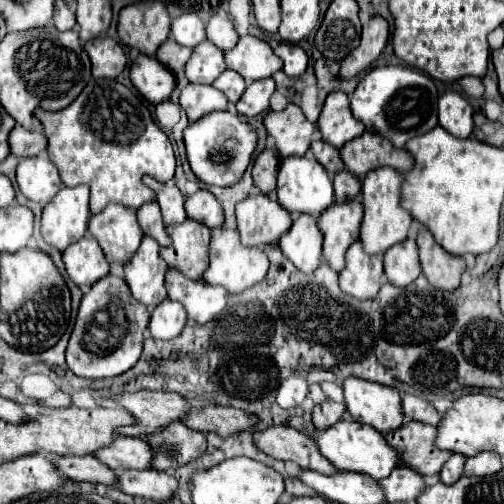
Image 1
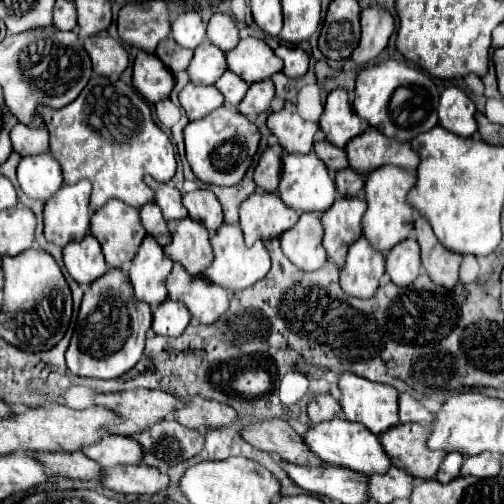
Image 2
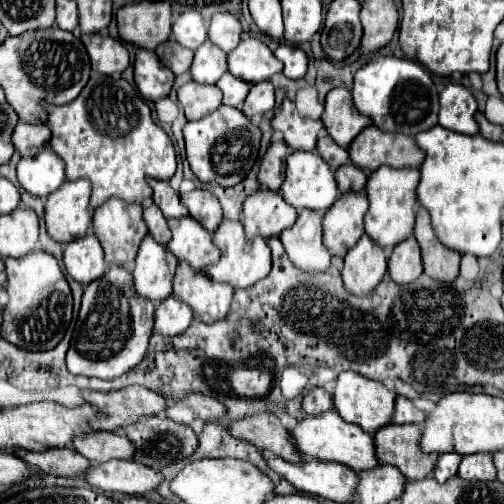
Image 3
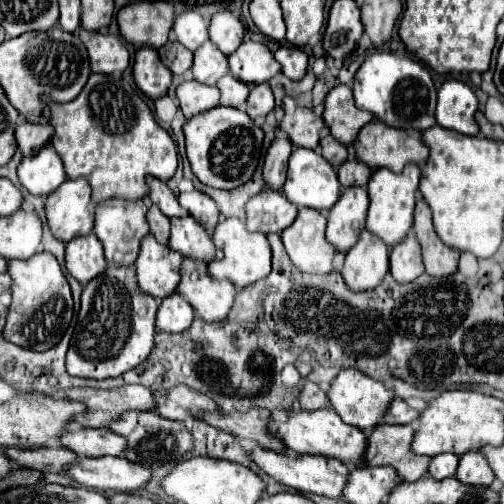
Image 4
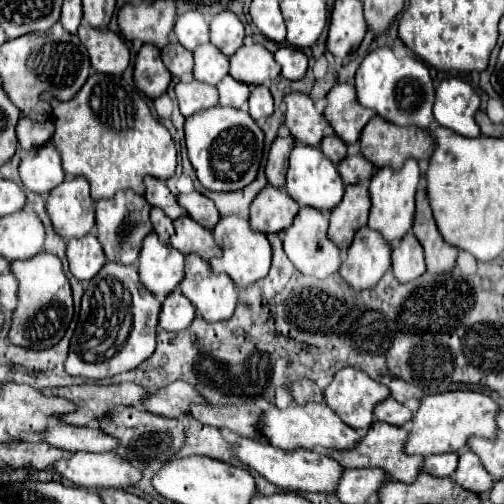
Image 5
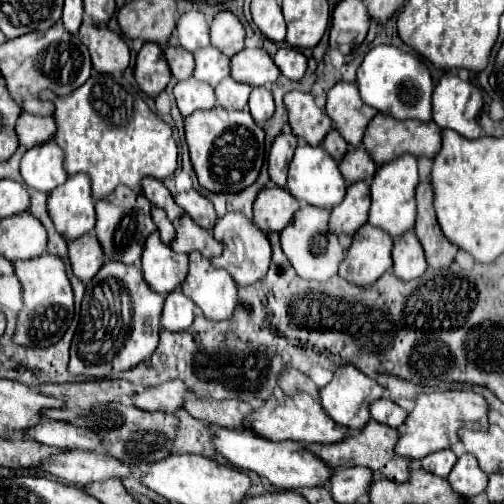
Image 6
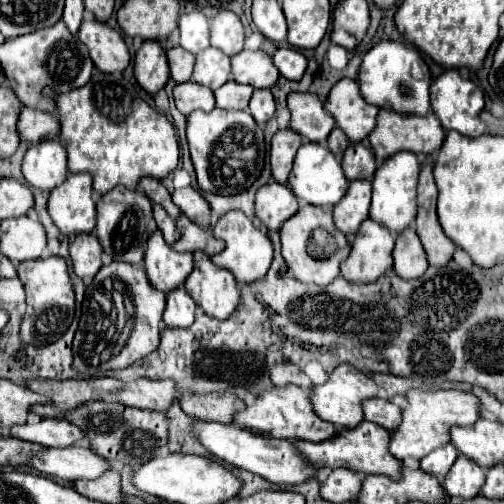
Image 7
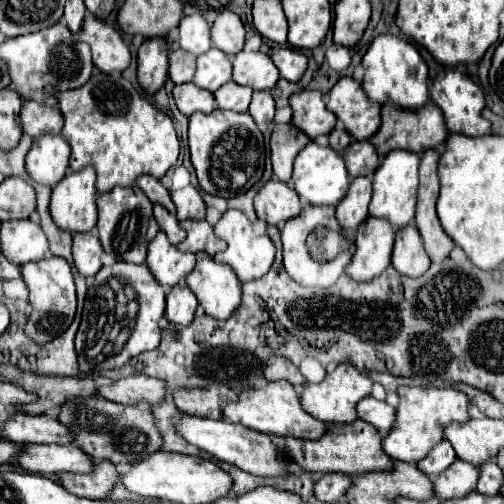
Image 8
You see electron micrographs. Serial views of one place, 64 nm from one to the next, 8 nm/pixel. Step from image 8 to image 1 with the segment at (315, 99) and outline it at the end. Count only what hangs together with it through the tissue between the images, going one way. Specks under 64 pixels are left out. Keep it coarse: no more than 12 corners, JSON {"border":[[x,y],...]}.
{"border":[[292,102],[264,126],[282,158],[306,154],[316,128]]}

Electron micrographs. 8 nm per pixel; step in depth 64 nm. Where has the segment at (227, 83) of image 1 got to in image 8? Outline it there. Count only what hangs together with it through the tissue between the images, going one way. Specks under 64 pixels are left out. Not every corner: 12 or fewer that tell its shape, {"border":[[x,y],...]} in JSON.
{"border":[[234,80],[214,92],[220,110],[246,112],[252,88]]}

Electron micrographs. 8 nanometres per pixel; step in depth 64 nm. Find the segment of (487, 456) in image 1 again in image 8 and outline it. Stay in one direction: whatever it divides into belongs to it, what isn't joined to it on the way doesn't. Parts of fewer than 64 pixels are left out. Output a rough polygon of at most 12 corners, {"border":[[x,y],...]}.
{"border":[[460,458],[434,482],[438,498],[464,498],[480,472]]}

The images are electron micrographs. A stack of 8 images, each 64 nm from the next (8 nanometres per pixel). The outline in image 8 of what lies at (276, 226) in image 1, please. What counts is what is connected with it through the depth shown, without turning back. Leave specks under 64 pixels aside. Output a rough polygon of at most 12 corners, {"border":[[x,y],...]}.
{"border":[[268,180],[254,198],[260,220],[278,226],[300,214],[294,188]]}

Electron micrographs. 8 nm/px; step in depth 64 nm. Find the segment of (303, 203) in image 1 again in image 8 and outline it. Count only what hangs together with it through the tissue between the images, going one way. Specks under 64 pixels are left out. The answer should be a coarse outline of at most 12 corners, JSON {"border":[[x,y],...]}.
{"border":[[308,142],[294,160],[300,200],[336,206],[350,176],[332,148]]}

